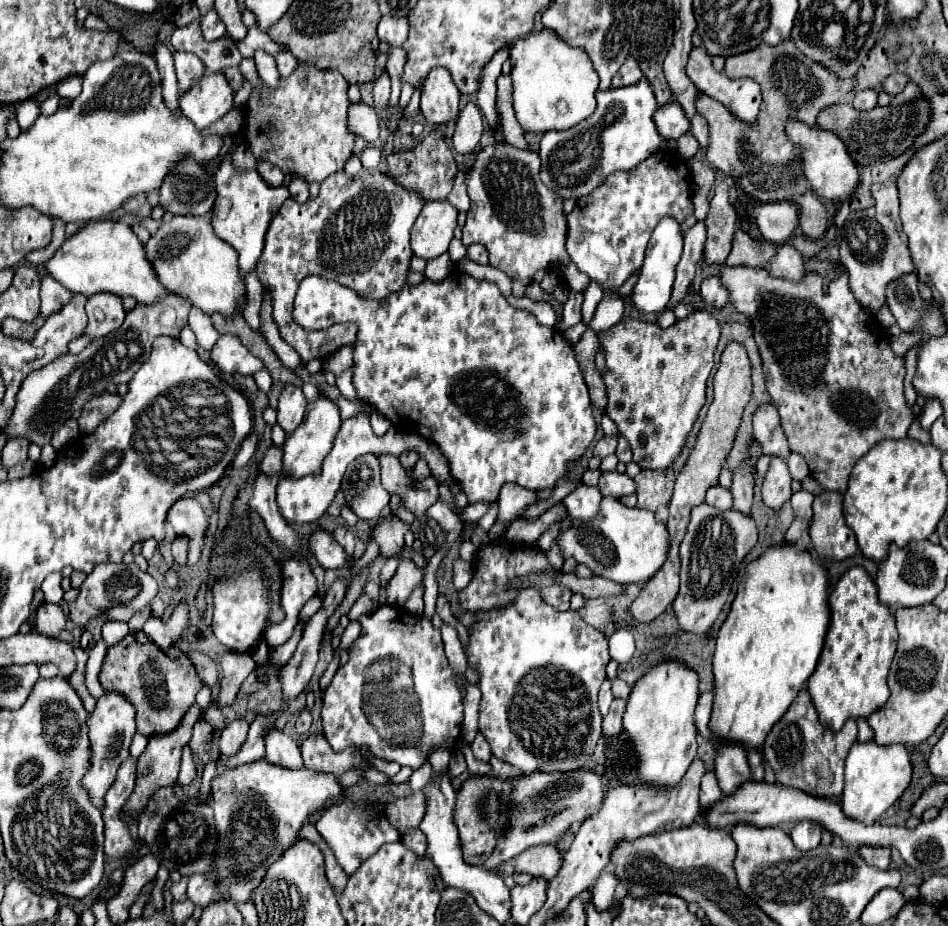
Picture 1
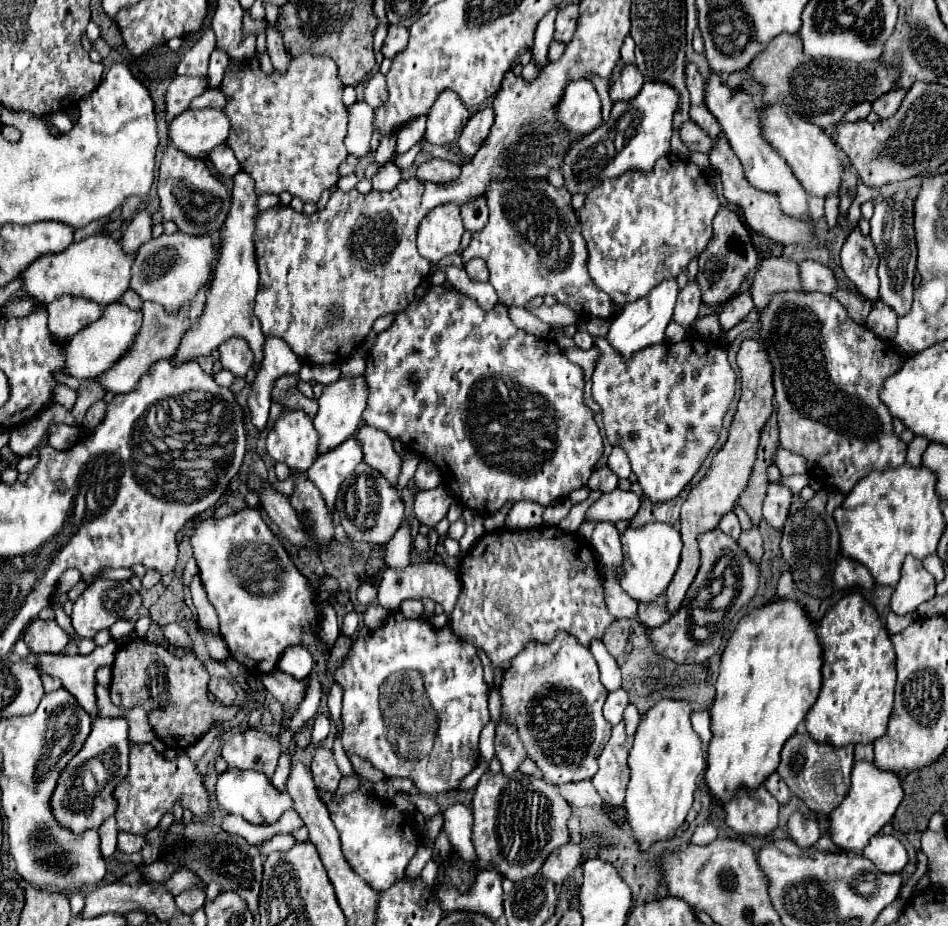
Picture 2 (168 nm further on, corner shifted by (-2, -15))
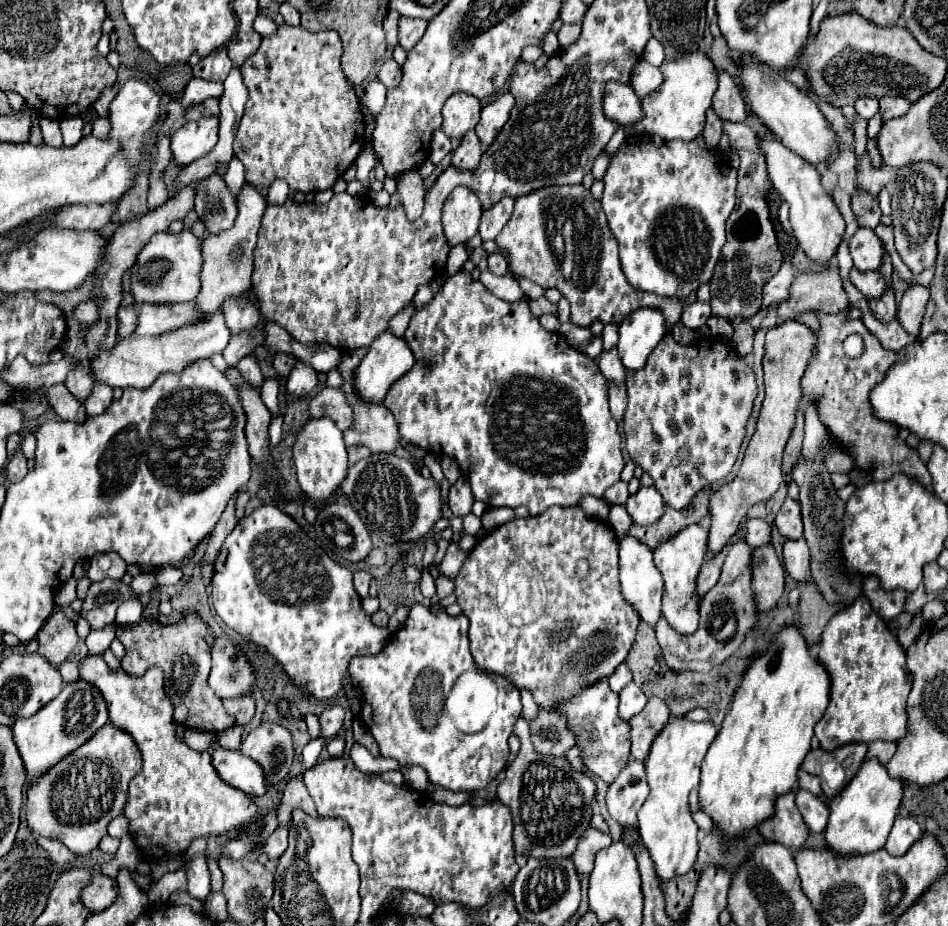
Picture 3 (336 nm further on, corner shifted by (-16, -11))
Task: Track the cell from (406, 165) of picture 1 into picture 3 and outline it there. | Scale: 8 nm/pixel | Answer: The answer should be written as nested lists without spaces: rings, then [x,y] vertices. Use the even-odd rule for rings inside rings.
[[[474,128],[462,138],[460,146],[454,150],[452,154],[452,166],[456,168],[464,168],[464,170],[474,170],[480,162],[480,156],[482,156],[482,146],[480,146],[480,140],[474,132]]]

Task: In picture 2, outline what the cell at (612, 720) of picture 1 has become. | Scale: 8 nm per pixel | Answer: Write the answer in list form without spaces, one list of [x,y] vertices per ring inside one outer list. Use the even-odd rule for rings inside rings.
[[[618,722],[612,728],[612,736],[598,758],[600,770],[592,778],[598,794],[604,798],[604,802],[612,806],[620,806],[624,802],[626,784],[628,784],[628,764],[626,764],[628,750],[630,744],[624,732],[624,722]]]

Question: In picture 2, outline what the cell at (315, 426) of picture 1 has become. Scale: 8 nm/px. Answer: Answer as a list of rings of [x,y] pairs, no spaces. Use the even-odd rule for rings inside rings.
[[[340,378],[338,382],[324,388],[322,396],[318,398],[318,414],[314,416],[314,428],[320,436],[318,440],[318,454],[326,454],[334,450],[338,444],[354,436],[358,422],[362,420],[362,410],[366,406],[366,384],[364,378]]]

